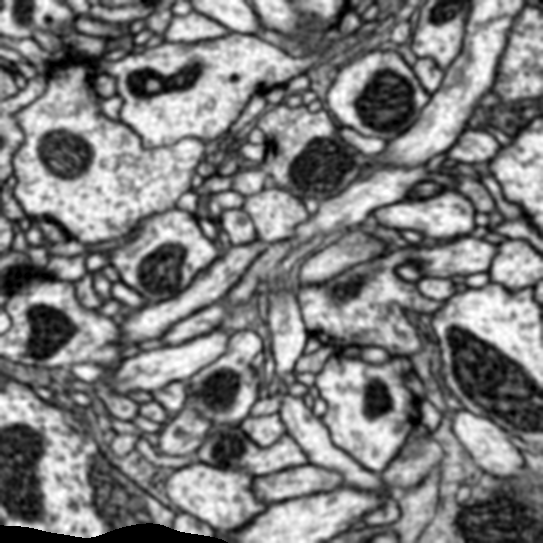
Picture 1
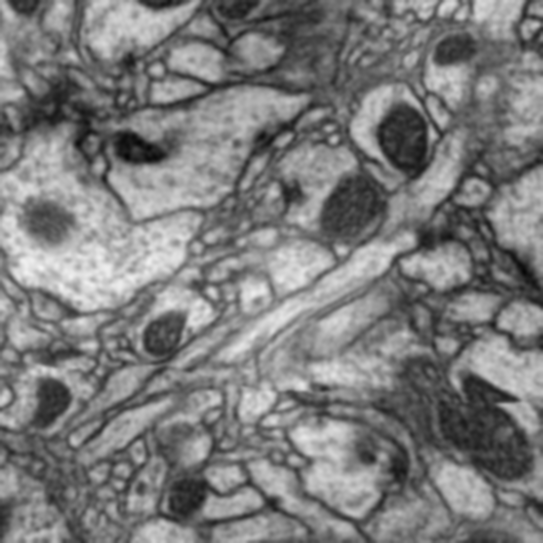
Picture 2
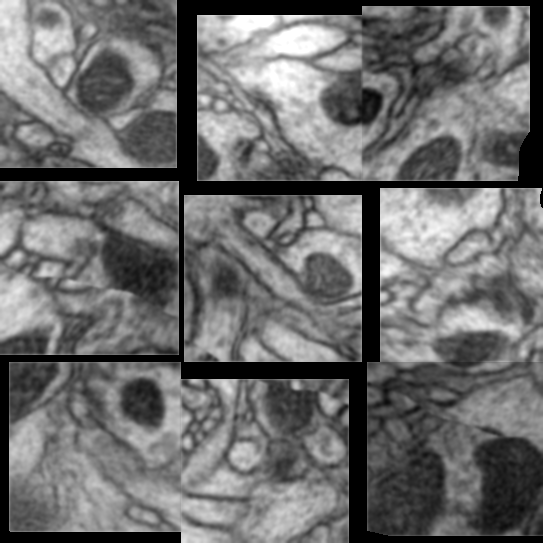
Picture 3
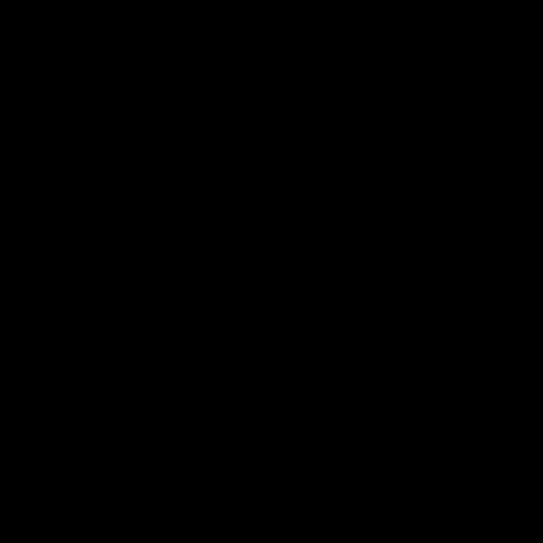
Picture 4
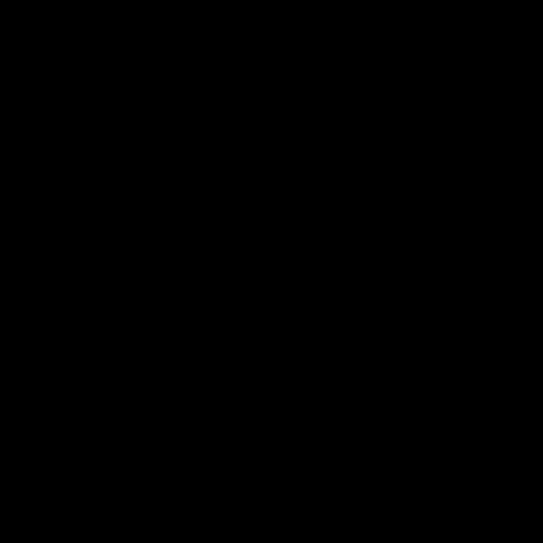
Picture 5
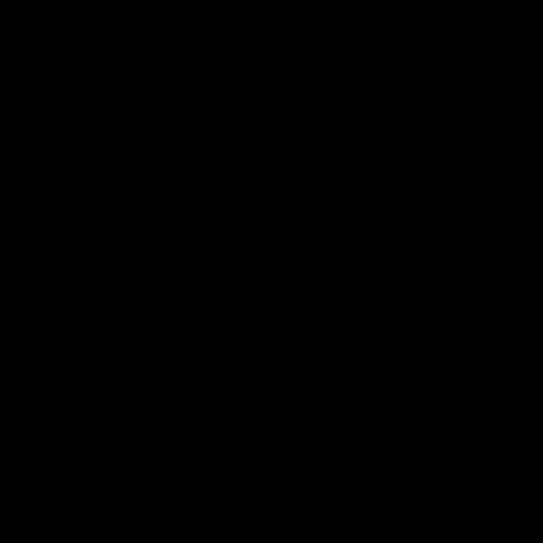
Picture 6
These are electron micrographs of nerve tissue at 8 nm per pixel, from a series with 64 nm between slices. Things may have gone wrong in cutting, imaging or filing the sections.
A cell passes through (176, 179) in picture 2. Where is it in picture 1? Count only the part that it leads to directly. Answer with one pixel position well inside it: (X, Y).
(221, 77)

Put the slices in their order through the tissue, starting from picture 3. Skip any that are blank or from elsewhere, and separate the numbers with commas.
3, 1, 2

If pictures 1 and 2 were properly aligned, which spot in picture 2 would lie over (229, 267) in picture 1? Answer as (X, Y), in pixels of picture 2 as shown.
(231, 326)

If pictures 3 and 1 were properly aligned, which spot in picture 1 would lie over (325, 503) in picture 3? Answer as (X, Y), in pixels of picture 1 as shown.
(185, 492)

